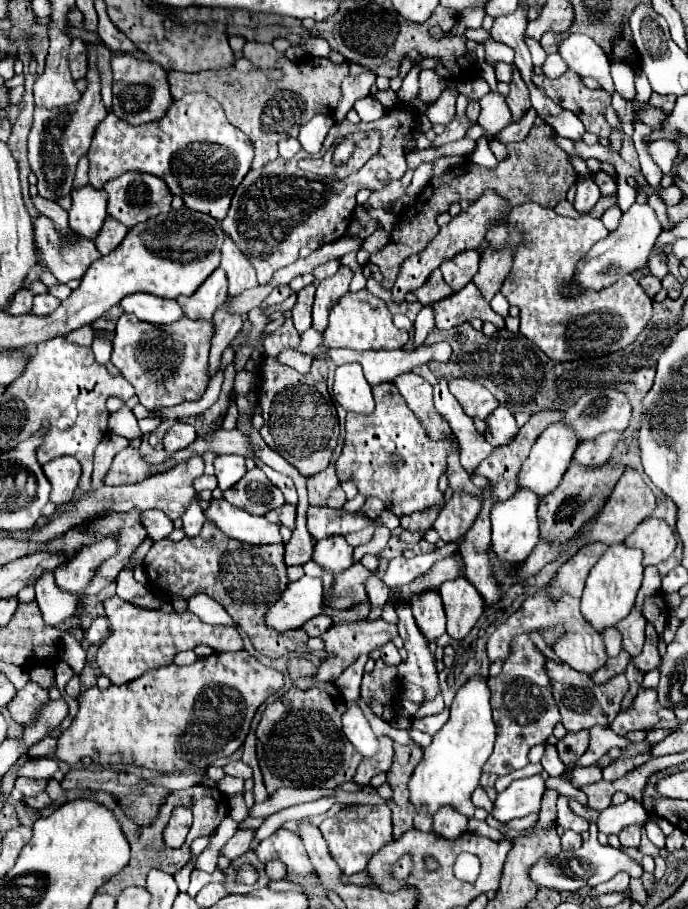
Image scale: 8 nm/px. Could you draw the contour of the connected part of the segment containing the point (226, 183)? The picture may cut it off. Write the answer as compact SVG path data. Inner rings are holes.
M188 94L172 102L164 118L130 126L116 114L108 116L96 126L92 146L88 150L90 160L90 184L102 188L108 180L126 172L146 172L162 178L174 196L180 196L190 210L222 220L230 208L230 200L248 174L254 158L254 148L248 136L226 120L220 104L198 94Z

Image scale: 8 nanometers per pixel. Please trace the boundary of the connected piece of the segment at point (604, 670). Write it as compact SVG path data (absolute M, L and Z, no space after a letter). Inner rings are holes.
M622 650L618 656L608 658L606 664L592 674L592 680L594 680L596 684L602 684L604 680L608 680L608 678L612 678L612 676L624 672L626 666L628 666L628 662L630 662L630 654L628 654L626 650Z

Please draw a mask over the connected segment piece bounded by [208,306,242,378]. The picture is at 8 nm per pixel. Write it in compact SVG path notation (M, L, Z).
M224 306L218 308L218 312L212 318L214 322L214 336L212 336L212 348L210 348L210 364L208 364L208 376L212 378L218 368L220 368L220 360L222 360L222 352L226 350L226 346L232 342L232 338L238 334L238 330L242 328L242 318L240 316L230 316L224 312Z

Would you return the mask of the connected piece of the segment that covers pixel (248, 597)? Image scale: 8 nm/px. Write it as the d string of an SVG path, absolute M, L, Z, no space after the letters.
M206 522L202 532L194 538L184 538L180 542L172 542L168 538L162 538L162 540L154 542L150 552L146 554L144 570L146 570L146 576L148 576L148 586L152 588L154 594L156 594L156 588L158 588L158 594L166 596L166 598L170 598L172 594L182 596L182 598L190 598L190 596L200 594L200 592L214 598L232 616L232 620L238 622L246 630L254 648L258 652L262 652L264 656L280 658L280 656L286 656L286 654L292 654L292 652L312 652L320 658L327 656L324 649L313 651L304 646L304 642L308 640L308 634L302 628L288 630L288 632L278 632L278 630L274 630L266 624L266 612L270 610L270 606L280 598L280 594L288 586L286 564L284 564L284 544L260 544L260 546L256 546L256 544L240 542L240 540L234 540L234 538L226 536L212 522Z

